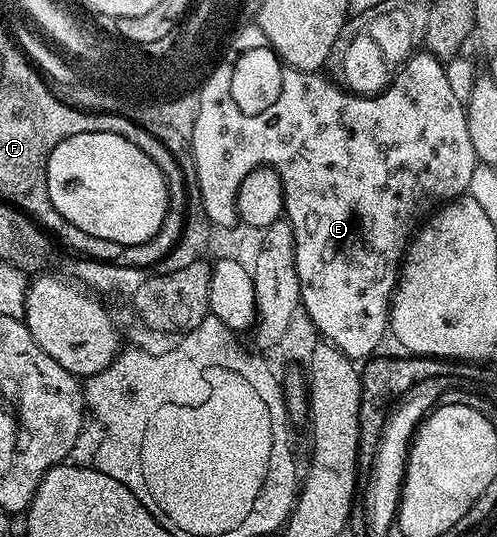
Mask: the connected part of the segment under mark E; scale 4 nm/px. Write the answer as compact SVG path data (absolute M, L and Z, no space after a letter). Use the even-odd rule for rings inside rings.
M263 53L263 57L265 55L267 55L267 61L259 61L259 89L237 89L237 99L233 99L235 97L233 91L223 89L223 87L229 87L225 83L225 79L229 79L229 73L231 73L225 65L225 67L221 67L220 71L217 71L217 75L213 76L212 82L208 85L208 90L205 90L201 116L198 119L196 142L192 145L198 167L198 181L202 187L203 205L206 207L209 222L212 223L215 219L221 219L222 228L225 224L225 215L229 215L229 195L235 195L233 187L239 189L237 179L241 179L241 175L244 177L247 177L247 175L245 171L213 171L213 175L209 175L209 159L217 159L217 155L221 155L221 159L229 159L229 151L225 151L225 147L237 147L237 151L233 151L233 159L237 159L237 163L241 163L241 167L249 167L253 171L268 160L265 158L268 157L269 150L273 147L273 130L279 127L283 133L279 145L283 148L284 153L280 155L278 161L275 161L275 166L284 185L284 214L295 233L296 273L301 283L301 307L304 314L306 311L309 314L310 321L317 326L317 331L321 334L318 336L322 340L334 343L350 359L361 361L372 356L376 352L373 350L380 345L381 338L387 335L387 328L390 326L391 298L396 290L396 282L399 278L398 263L406 250L407 240L414 234L418 224L430 212L458 197L464 196L469 190L471 173L475 173L479 160L475 149L471 145L471 133L467 129L466 104L459 97L455 97L454 91L451 90L451 84L448 83L447 73L445 72L445 63L428 53L409 55L400 68L402 71L397 76L395 74L392 76L391 82L380 94L362 97L359 94L352 94L348 90L344 90L343 94L337 95L337 99L333 99L333 88L338 84L329 79L325 80L324 74L307 71L287 73L283 64L276 64L276 60L269 53ZM221 123L241 123L241 127L221 127Z

